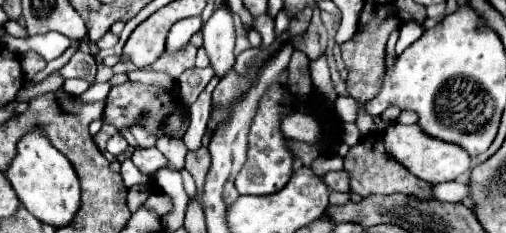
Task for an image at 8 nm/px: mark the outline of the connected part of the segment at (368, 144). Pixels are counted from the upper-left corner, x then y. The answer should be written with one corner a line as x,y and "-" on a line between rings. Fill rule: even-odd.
378,132
368,134
360,144
350,148
348,156
344,158
344,170
350,176
350,190
360,194
362,198
372,196
372,194
396,194
396,192
424,198
424,200
430,198
432,186
428,186
428,182
420,182
418,178
412,178
412,174
408,174
402,166
396,166
396,162
392,162
384,154
384,144

